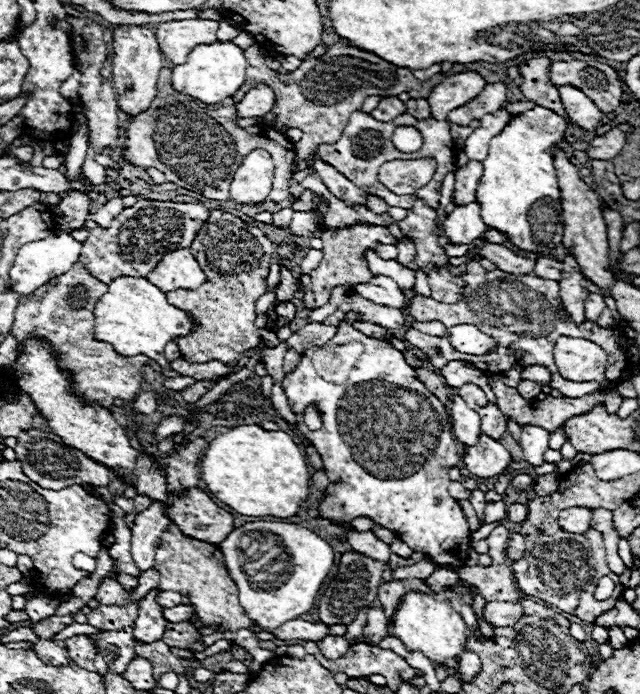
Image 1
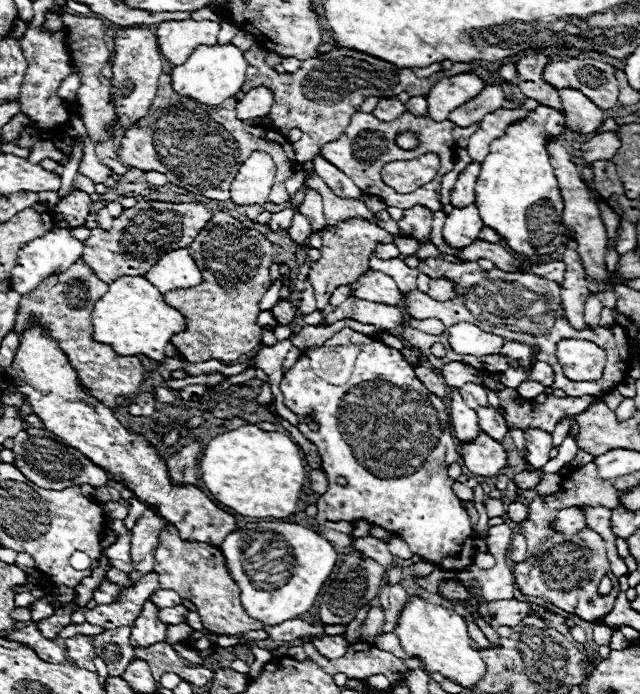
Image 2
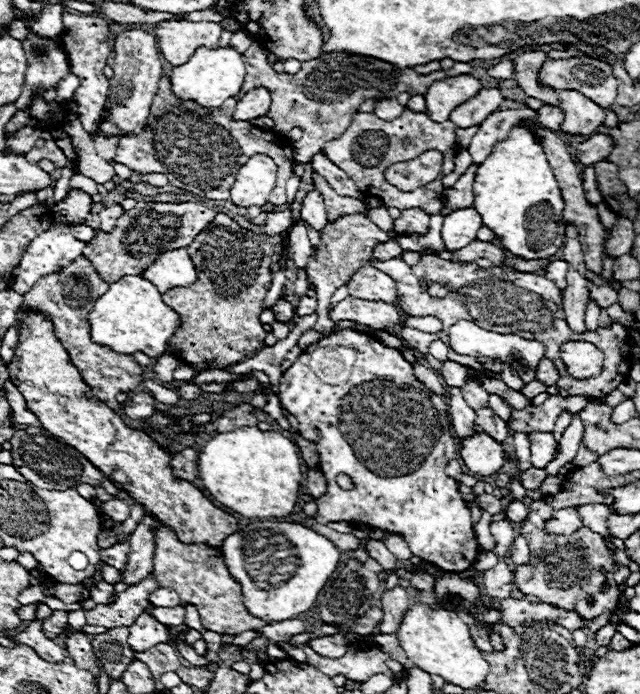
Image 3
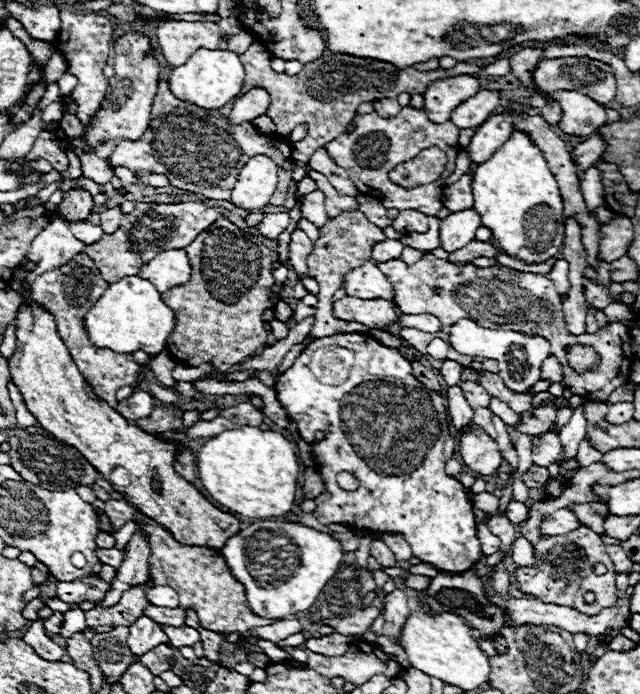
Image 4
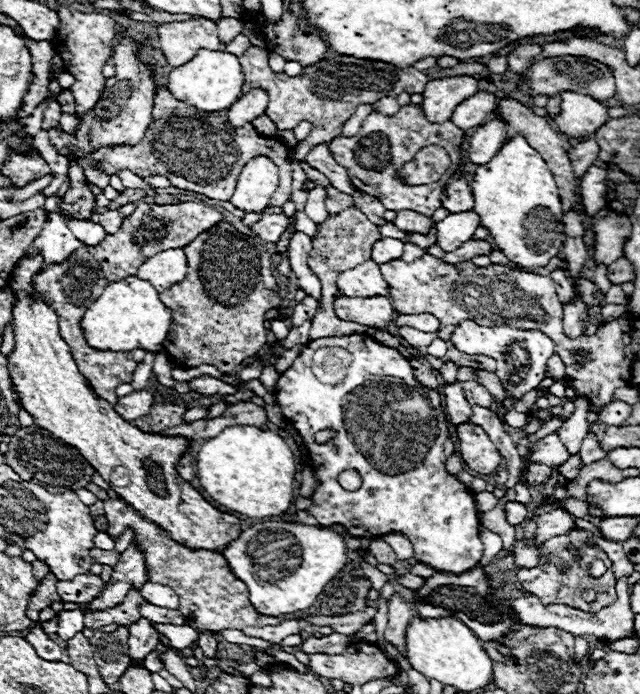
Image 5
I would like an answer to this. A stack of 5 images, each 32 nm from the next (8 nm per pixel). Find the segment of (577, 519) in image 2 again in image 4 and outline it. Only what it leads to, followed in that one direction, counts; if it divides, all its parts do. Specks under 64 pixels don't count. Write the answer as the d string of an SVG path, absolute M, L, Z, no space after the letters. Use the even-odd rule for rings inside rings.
M568 508L556 510L552 514L548 514L548 518L542 518L540 524L540 534L542 536L560 536L560 534L568 534L572 530L576 530L578 518L574 516L574 512L570 512Z

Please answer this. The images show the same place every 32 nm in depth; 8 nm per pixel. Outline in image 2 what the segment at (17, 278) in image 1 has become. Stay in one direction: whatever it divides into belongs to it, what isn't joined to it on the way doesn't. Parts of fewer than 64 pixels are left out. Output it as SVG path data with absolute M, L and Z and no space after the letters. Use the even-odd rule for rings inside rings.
M54 226L48 234L32 240L30 244L26 244L20 250L18 260L16 260L16 266L10 270L10 290L16 290L18 294L32 292L44 278L68 270L68 266L72 266L82 256L82 248L84 248L84 242L76 240L70 234L68 228Z

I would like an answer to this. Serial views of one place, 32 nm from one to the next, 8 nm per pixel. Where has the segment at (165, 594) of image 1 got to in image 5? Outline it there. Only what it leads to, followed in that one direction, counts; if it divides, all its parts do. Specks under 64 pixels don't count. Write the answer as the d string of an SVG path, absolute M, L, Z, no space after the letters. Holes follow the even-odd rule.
M146 582L140 588L140 594L146 602L160 606L160 608L168 608L168 610L178 610L178 596L172 588L162 586L162 584L154 584L154 582Z

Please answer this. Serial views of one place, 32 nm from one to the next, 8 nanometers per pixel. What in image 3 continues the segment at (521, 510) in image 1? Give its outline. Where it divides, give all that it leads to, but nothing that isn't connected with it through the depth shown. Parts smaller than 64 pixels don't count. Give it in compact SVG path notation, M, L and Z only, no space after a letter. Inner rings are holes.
M518 500L510 502L508 508L506 508L506 518L510 522L522 522L524 518L528 518L528 506L522 504L522 502L518 502Z

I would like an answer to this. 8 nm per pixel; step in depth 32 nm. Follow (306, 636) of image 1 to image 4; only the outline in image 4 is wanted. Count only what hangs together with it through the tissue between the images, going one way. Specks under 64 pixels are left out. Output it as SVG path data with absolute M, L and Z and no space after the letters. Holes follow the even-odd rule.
M280 620L272 626L262 626L262 628L256 628L256 630L250 630L252 636L270 640L274 644L278 644L280 640L288 638L290 634L298 634L298 632L302 632L302 626L300 626L298 620Z

